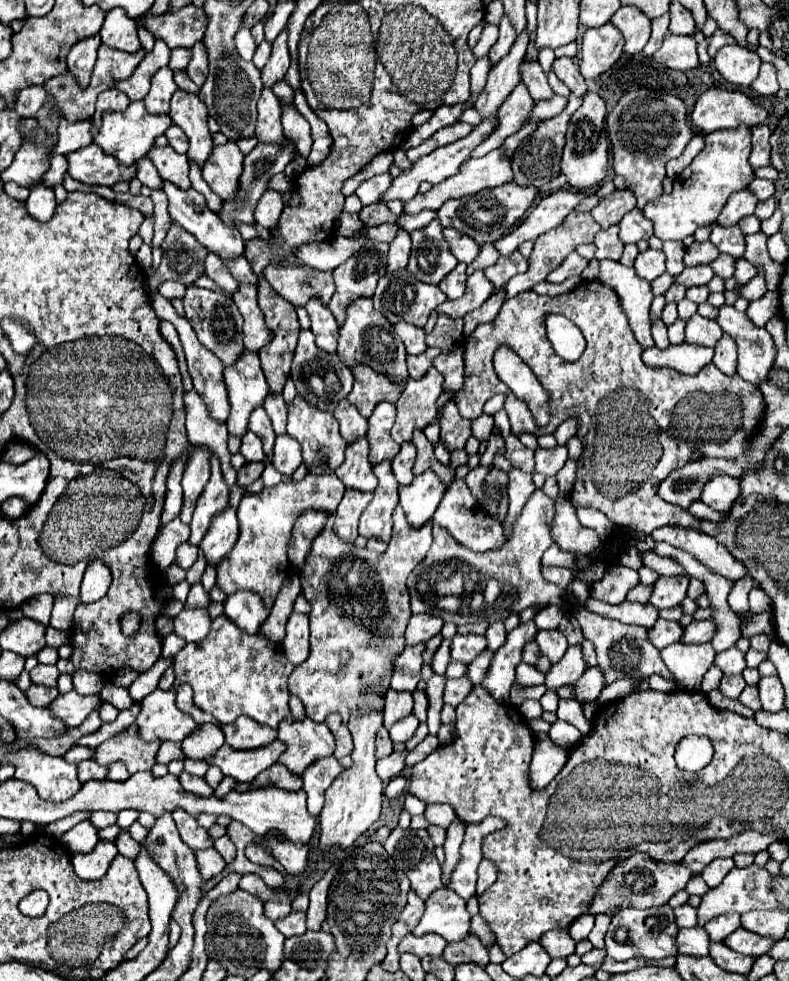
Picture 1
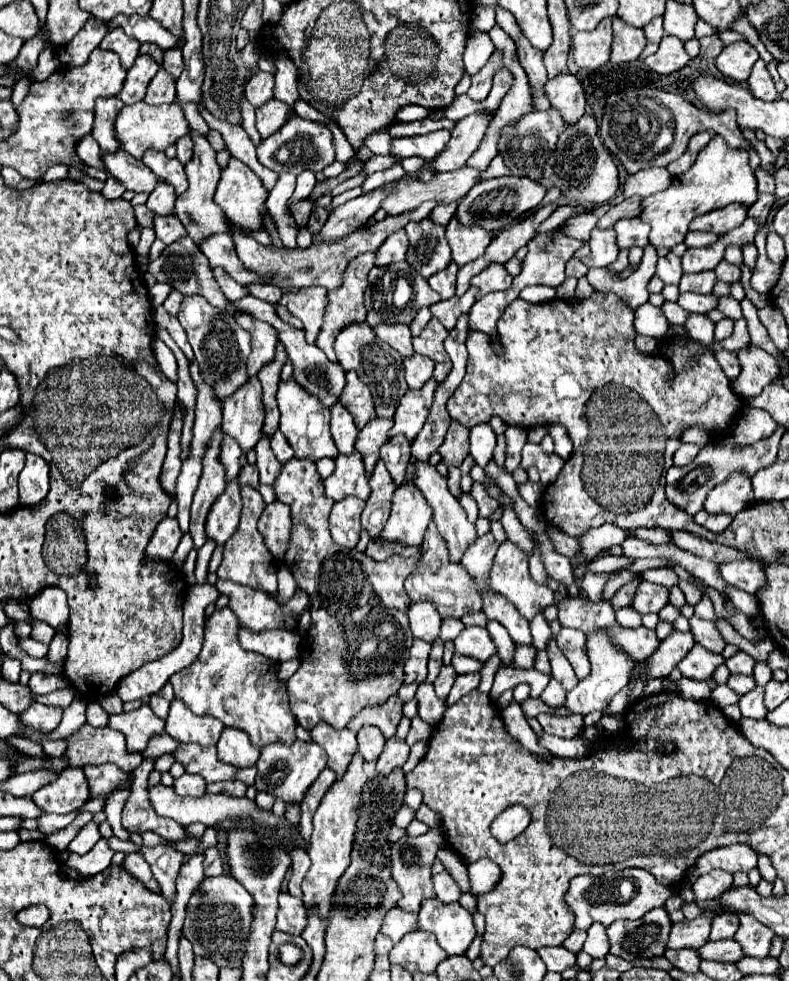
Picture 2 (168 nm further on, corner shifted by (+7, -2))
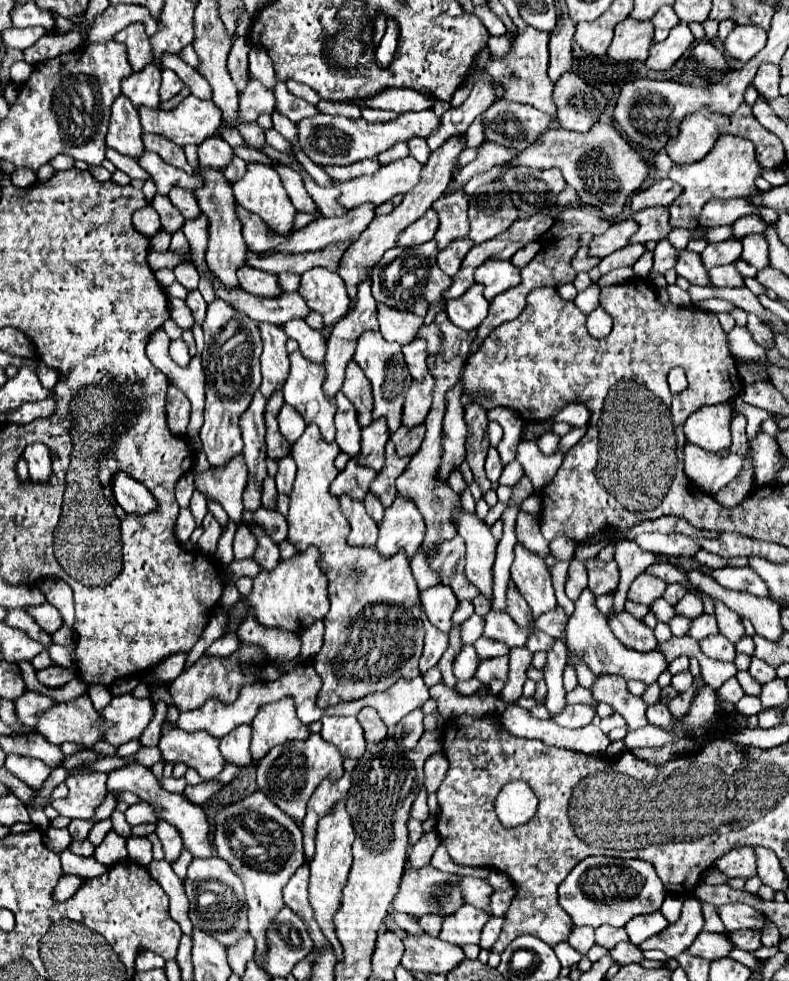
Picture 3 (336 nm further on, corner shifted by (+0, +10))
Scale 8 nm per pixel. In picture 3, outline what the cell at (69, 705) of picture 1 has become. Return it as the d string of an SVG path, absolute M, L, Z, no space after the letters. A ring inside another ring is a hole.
M24 691L22 697L18 697L16 701L16 713L22 725L34 727L38 723L38 715L42 715L42 711L48 711L50 707L54 707L54 699L46 697L42 693L36 691Z

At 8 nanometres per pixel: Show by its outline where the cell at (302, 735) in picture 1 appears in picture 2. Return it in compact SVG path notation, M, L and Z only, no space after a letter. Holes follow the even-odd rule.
M295 741L291 747L285 747L283 743L271 743L261 749L261 757L257 761L255 789L271 793L275 799L283 799L285 805L289 803L299 805L307 789L313 785L313 781L325 767L327 767L327 755L317 743Z

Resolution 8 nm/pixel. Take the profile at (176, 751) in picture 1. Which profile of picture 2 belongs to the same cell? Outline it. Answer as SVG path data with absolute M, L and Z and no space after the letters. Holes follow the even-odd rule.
M144 759L140 766L133 771L131 795L129 795L125 811L123 811L123 827L133 833L153 831L169 841L187 839L185 829L179 823L157 815L149 803L148 778L154 769L154 762L155 760L152 759Z

